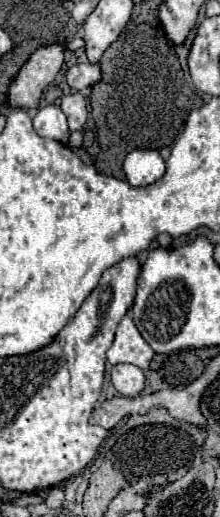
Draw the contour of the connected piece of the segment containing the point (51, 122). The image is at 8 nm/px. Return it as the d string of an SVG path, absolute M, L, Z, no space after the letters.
M50 104L38 110L38 114L34 116L34 130L48 140L56 140L60 144L70 142L68 120L58 104Z

